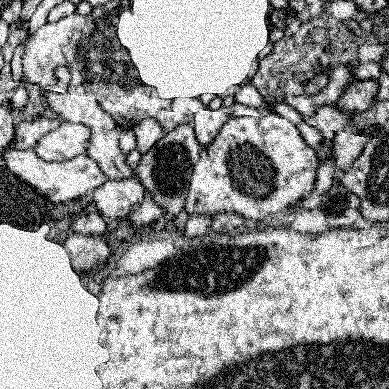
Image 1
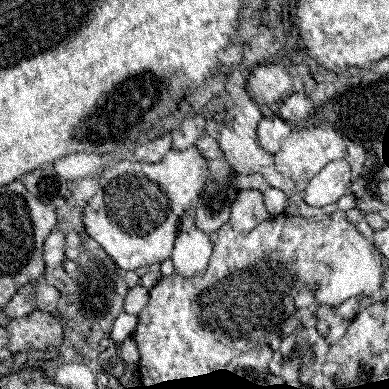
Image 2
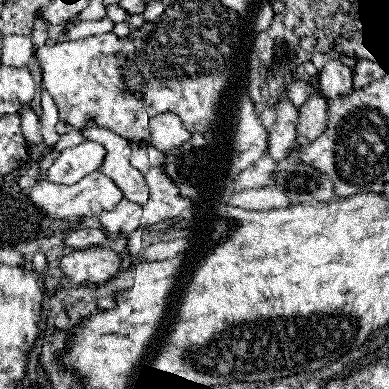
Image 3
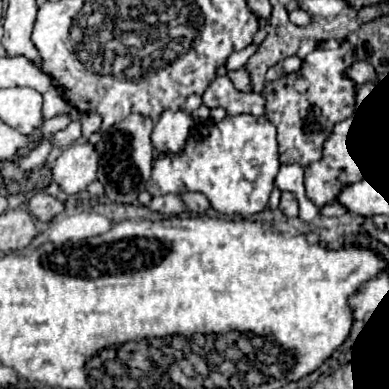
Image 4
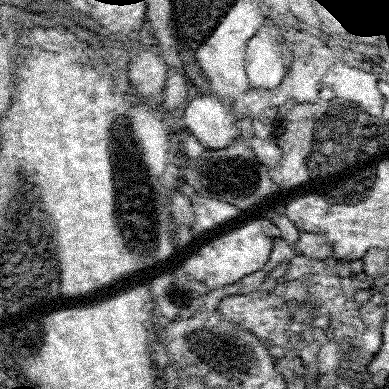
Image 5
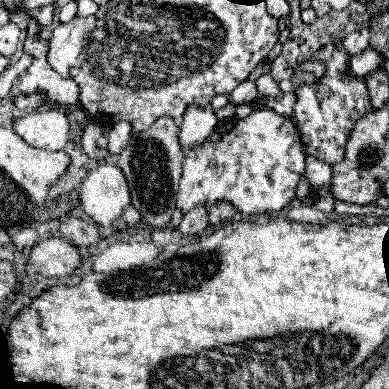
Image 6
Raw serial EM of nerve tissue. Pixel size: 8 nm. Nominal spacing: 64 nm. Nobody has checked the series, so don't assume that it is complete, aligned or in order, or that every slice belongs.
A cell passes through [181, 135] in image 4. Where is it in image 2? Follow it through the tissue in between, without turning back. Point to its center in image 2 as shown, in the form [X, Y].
[190, 254]

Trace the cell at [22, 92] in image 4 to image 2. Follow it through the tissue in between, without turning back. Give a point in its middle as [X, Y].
[324, 188]

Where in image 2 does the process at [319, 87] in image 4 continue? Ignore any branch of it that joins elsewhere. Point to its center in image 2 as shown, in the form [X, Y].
[53, 256]

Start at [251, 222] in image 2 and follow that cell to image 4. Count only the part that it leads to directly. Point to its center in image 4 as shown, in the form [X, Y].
[91, 122]

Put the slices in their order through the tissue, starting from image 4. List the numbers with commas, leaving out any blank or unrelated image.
4, 6, 5, 1, 3, 2

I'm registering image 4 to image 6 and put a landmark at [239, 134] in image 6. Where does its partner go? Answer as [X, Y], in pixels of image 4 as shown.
[214, 135]

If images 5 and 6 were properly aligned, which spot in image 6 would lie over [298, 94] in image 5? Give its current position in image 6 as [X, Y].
[75, 98]

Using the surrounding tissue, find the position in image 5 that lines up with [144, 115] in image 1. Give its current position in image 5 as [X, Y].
[287, 151]

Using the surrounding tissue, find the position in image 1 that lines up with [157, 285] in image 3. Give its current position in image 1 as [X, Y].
[144, 297]

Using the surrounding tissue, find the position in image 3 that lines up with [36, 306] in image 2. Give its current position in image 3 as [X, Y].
[345, 68]

